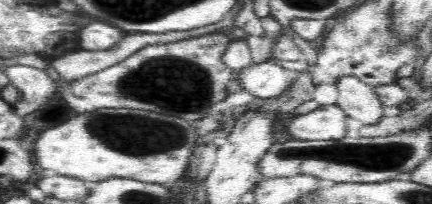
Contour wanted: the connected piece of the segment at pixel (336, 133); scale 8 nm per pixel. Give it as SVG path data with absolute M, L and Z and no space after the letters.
M336 103L294 116L288 135L300 141L337 140L348 135L347 114Z

